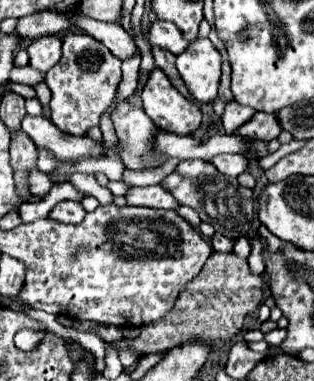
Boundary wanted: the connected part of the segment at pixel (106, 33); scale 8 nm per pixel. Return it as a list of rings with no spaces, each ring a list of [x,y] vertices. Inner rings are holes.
[[[72,16],[72,26],[78,30],[84,30],[86,34],[100,40],[120,60],[130,60],[136,54],[134,38],[120,24],[96,22],[96,20],[86,18],[86,16]]]

